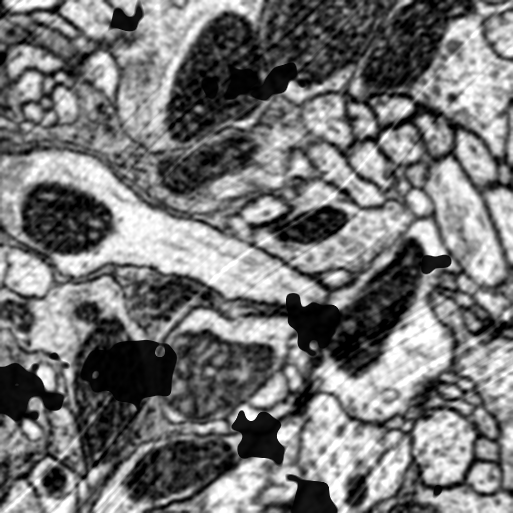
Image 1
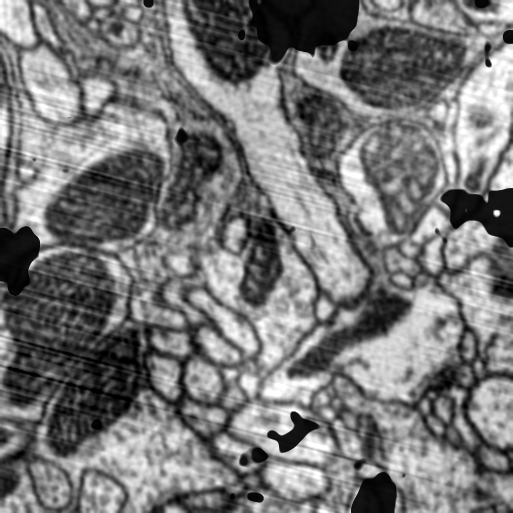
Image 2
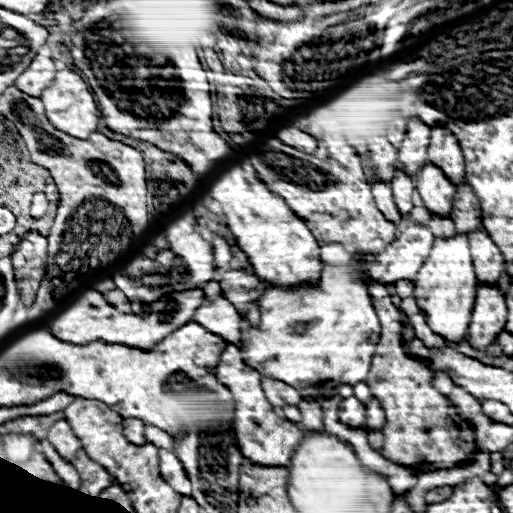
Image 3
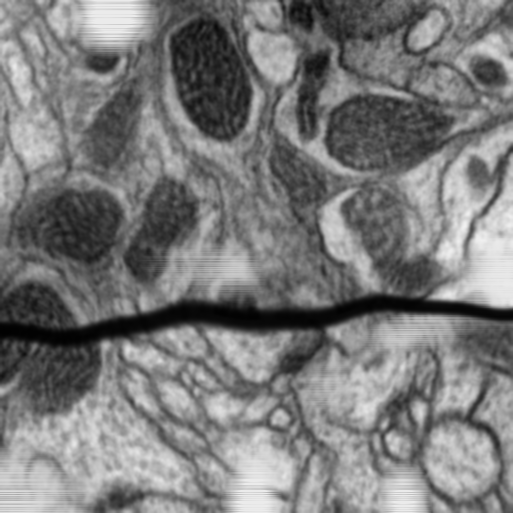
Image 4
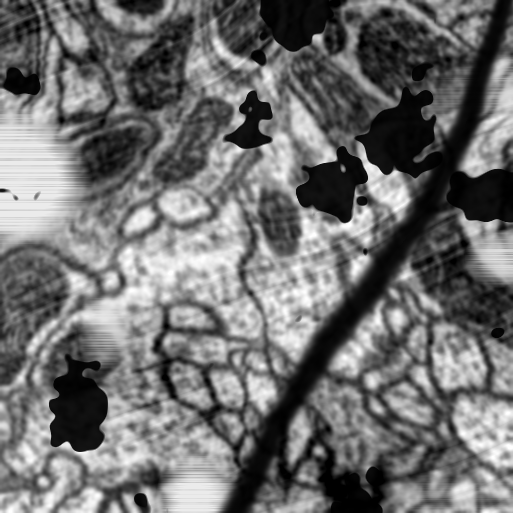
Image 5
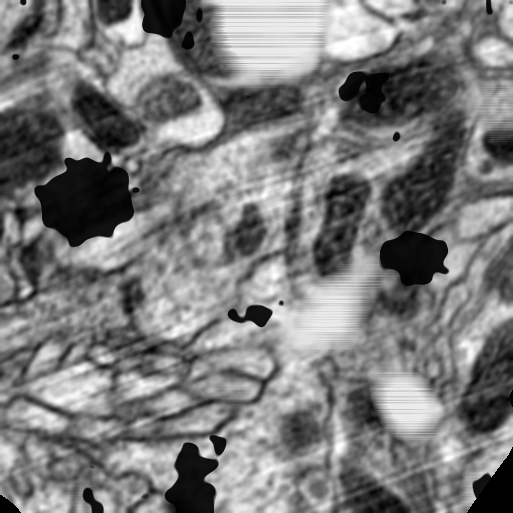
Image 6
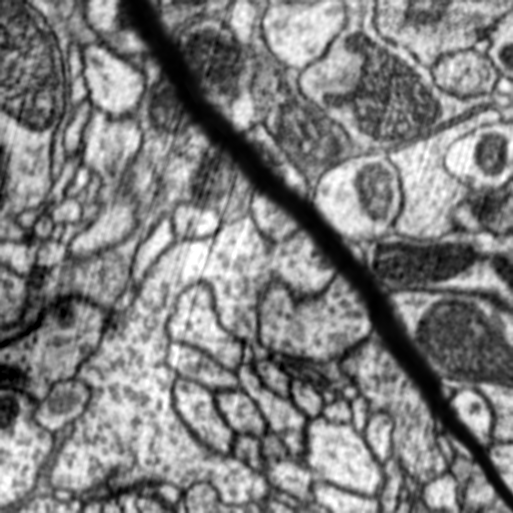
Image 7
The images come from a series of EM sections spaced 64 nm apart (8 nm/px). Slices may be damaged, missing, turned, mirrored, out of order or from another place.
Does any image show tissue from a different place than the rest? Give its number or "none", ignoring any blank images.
none

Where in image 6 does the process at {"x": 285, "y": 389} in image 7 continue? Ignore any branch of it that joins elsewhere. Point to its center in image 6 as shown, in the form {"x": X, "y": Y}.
{"x": 170, "y": 364}

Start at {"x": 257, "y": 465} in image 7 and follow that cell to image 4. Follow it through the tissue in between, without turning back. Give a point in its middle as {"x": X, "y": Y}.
{"x": 183, "y": 438}

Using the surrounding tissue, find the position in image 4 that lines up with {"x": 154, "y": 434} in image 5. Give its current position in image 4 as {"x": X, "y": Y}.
{"x": 119, "y": 448}

